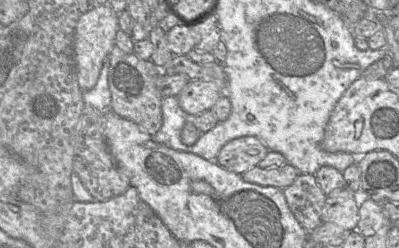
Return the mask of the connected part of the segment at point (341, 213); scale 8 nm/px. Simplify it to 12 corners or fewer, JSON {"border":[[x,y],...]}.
{"border":[[342,188],[329,196],[322,223],[352,232],[359,221],[359,193]]}

